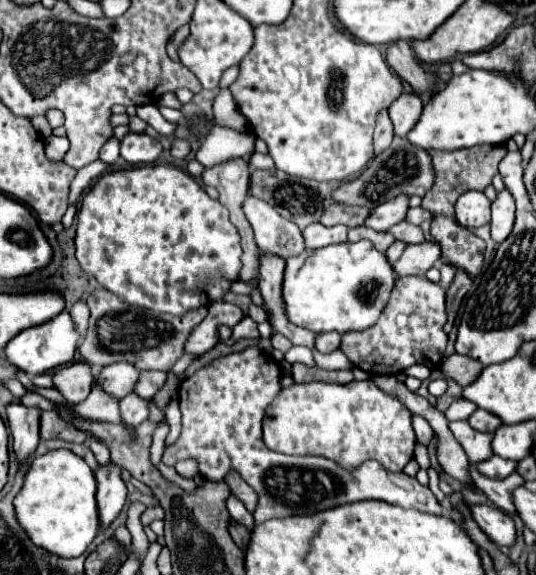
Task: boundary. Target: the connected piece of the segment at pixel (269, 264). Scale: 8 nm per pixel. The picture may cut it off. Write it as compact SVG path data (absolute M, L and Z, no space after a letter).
M265 254L259 268L259 292L263 296L263 306L269 312L269 320L275 332L289 338L293 344L309 346L315 350L315 334L307 332L307 328L299 328L287 320L287 314L283 312L283 270L285 260L273 254Z

